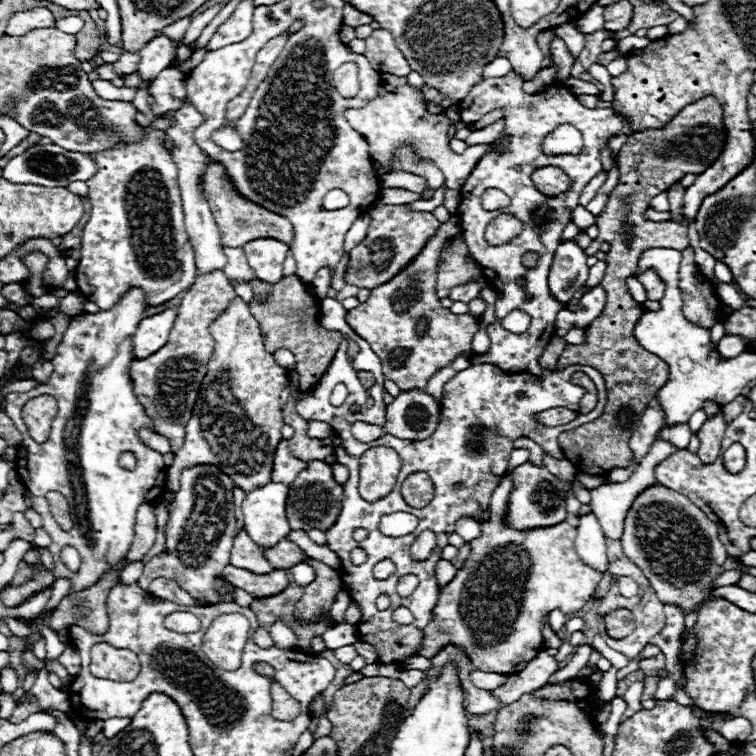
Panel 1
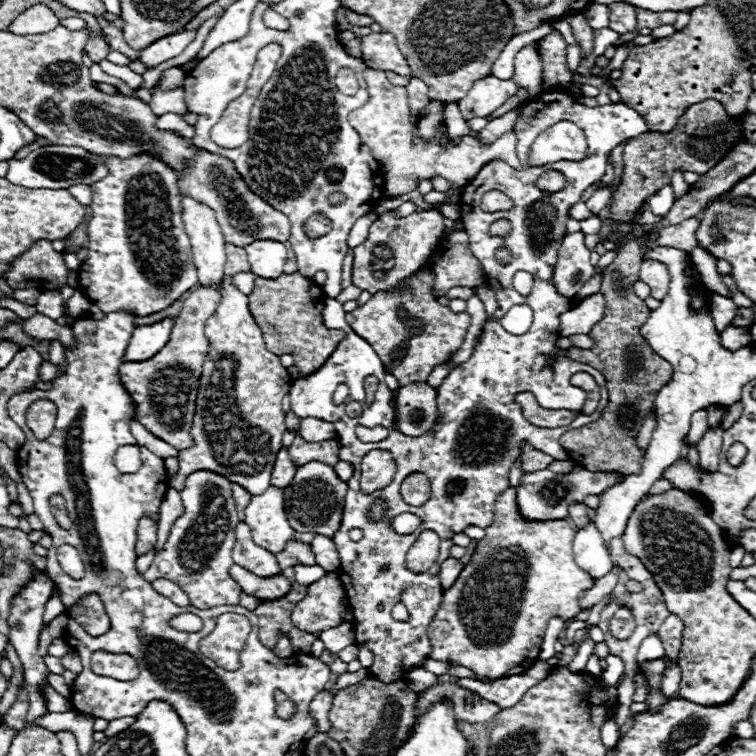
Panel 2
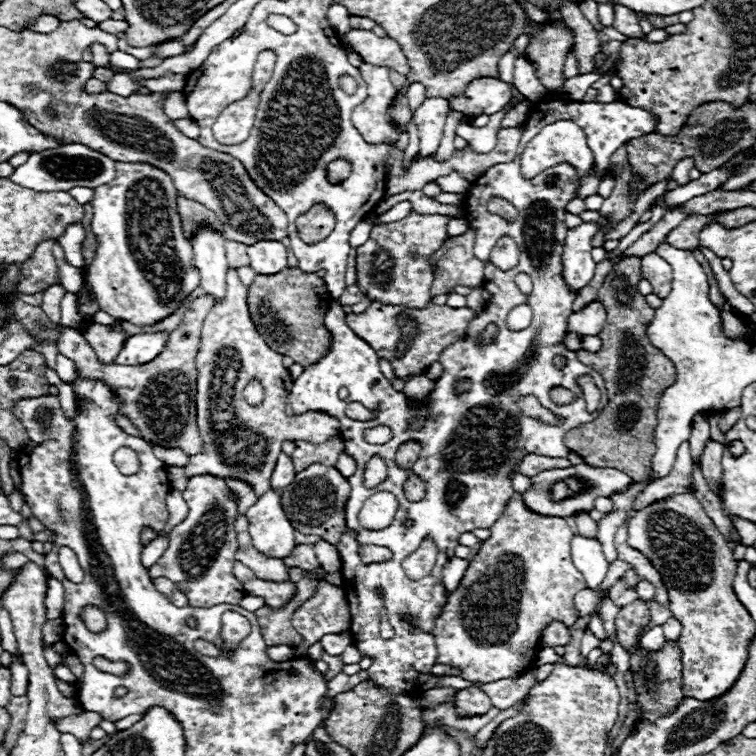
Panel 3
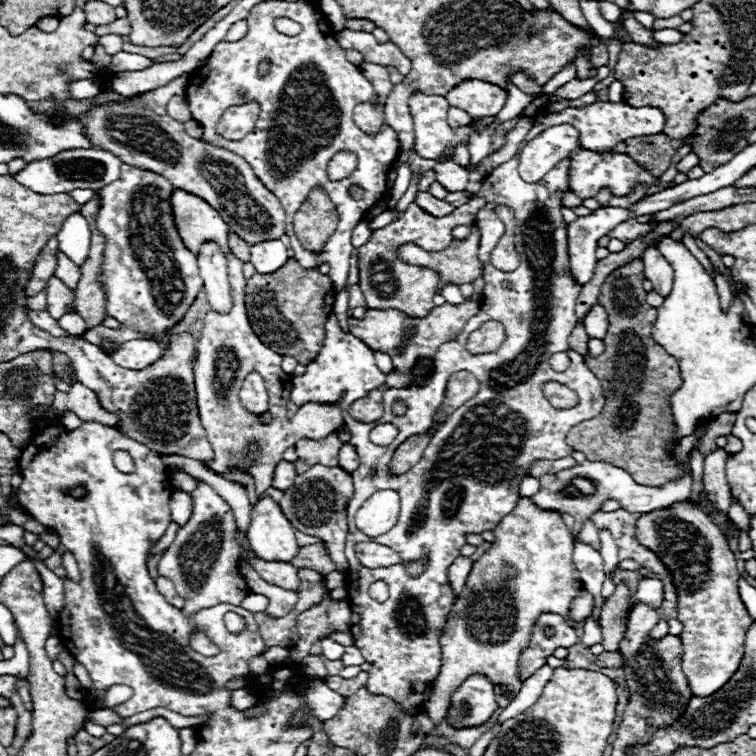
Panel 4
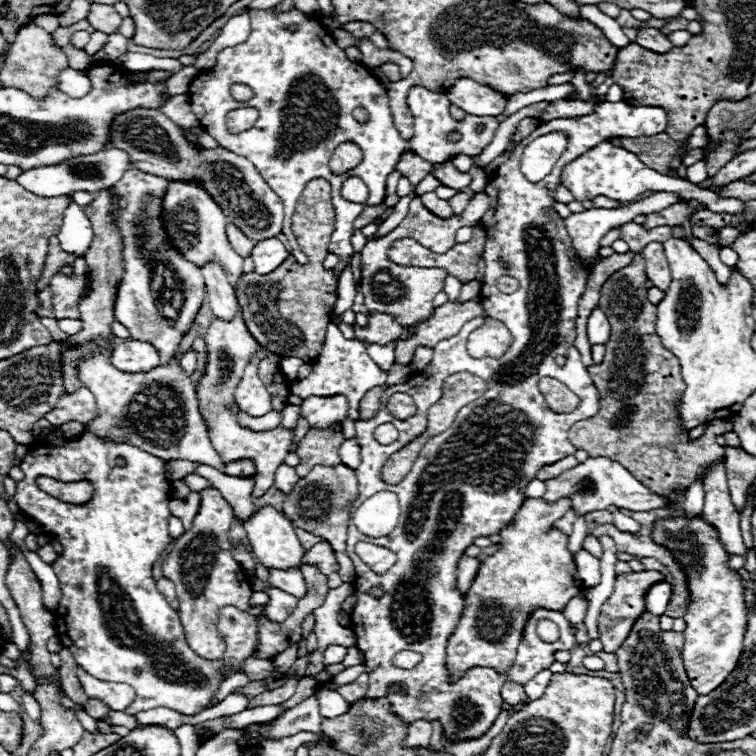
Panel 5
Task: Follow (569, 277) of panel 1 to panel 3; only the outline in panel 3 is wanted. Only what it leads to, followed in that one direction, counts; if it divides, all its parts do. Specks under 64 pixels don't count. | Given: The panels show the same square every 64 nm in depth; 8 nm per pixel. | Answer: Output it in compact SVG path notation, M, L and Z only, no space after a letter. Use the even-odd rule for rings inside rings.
M602 216L598 222L582 222L576 228L568 230L564 242L564 280L568 288L580 290L594 276L596 262L592 258L592 236L600 230L606 230L606 218Z

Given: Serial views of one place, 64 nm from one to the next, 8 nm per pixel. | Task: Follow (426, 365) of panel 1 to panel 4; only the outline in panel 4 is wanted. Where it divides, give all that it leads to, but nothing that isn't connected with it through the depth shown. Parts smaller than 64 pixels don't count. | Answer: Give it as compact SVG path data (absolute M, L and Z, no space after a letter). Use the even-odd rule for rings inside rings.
M466 300L462 306L436 306L424 320L408 318L396 310L368 310L364 320L350 318L348 322L350 322L350 332L354 336L360 336L360 340L364 340L364 344L368 344L368 348L390 354L394 368L398 372L406 372L406 370L412 370L414 364L422 356L432 358L436 354L436 348L440 344L452 340L452 336L458 336L462 332L464 324L478 312L480 312L480 306L472 300Z

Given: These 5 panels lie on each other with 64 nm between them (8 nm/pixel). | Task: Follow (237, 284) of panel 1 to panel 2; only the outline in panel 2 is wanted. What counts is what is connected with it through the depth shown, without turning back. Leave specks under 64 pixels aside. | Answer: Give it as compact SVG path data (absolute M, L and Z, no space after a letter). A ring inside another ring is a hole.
M238 272L238 274L234 276L234 284L236 284L246 296L252 292L254 280L256 280L256 276L254 276L252 272Z

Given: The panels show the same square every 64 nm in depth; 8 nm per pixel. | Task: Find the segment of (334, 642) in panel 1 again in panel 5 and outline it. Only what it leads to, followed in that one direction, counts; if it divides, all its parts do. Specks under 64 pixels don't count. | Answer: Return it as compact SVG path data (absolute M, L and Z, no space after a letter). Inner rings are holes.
M330 646L330 648L324 652L322 664L324 664L324 666L328 666L328 664L342 662L342 660L346 658L346 652L348 652L348 648L342 648L342 646Z

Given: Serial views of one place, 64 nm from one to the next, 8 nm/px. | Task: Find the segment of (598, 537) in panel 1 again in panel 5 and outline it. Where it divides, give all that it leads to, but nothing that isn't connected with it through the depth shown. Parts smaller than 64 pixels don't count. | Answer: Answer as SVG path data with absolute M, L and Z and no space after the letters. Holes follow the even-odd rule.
M580 550L574 556L574 562L578 568L578 576L580 576L580 580L584 580L586 588L592 588L592 584L600 582L600 560L598 558L594 558L586 550Z

